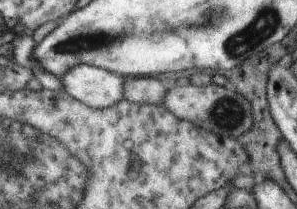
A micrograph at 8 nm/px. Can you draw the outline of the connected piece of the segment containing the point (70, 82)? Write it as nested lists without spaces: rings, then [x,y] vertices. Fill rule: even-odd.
[[[73,66],[60,78],[69,96],[93,109],[109,108],[121,98],[121,80],[111,71],[96,66]]]

